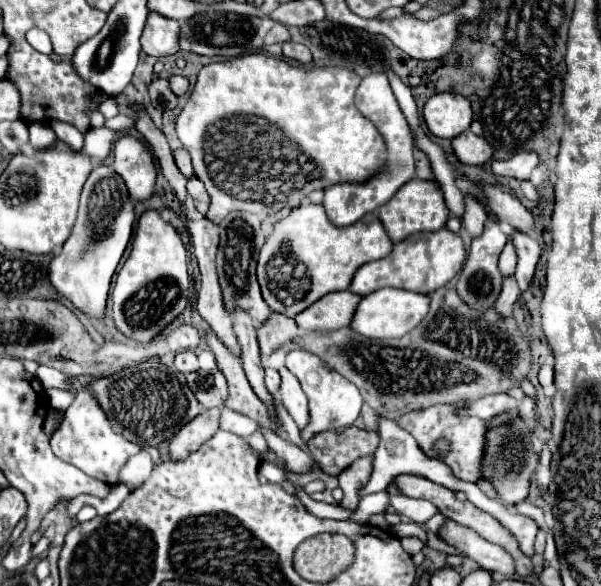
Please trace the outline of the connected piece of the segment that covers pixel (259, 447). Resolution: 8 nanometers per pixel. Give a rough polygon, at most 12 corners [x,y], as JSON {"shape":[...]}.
{"shape":[[261,431],[252,434],[248,443],[258,455],[269,450]]}

